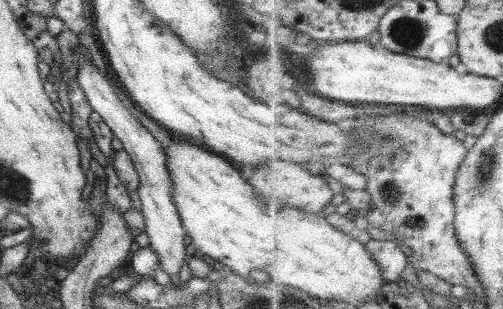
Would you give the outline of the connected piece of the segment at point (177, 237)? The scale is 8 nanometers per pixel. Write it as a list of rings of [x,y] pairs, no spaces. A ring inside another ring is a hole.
[[[80,61],[76,70],[75,81],[86,97],[91,112],[101,117],[104,125],[111,134],[120,141],[122,149],[130,157],[134,171],[138,175],[138,193],[140,200],[140,212],[144,221],[143,232],[148,238],[147,250],[151,250],[158,256],[158,265],[168,277],[178,275],[184,264],[184,259],[191,252],[184,229],[180,224],[176,207],[172,203],[172,185],[166,171],[166,157],[149,132],[135,118],[130,116],[128,110],[122,105],[118,96],[114,93],[116,83],[108,72],[101,72],[88,61]]]

